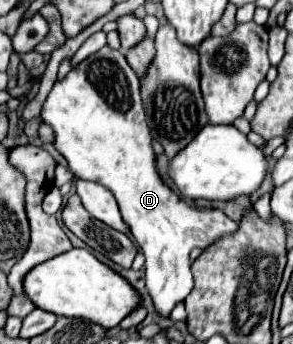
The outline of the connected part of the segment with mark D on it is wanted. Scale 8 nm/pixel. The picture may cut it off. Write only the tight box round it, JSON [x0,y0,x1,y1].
[40,46,238,318]

